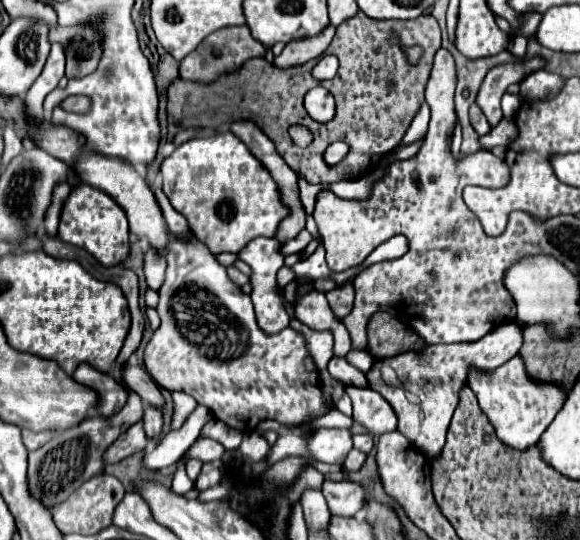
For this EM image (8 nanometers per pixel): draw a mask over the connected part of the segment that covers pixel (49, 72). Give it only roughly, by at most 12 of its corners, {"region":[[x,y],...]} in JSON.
{"region":[[52,43],[44,68],[28,95],[28,117],[46,121],[44,97],[64,77],[64,47]]}

